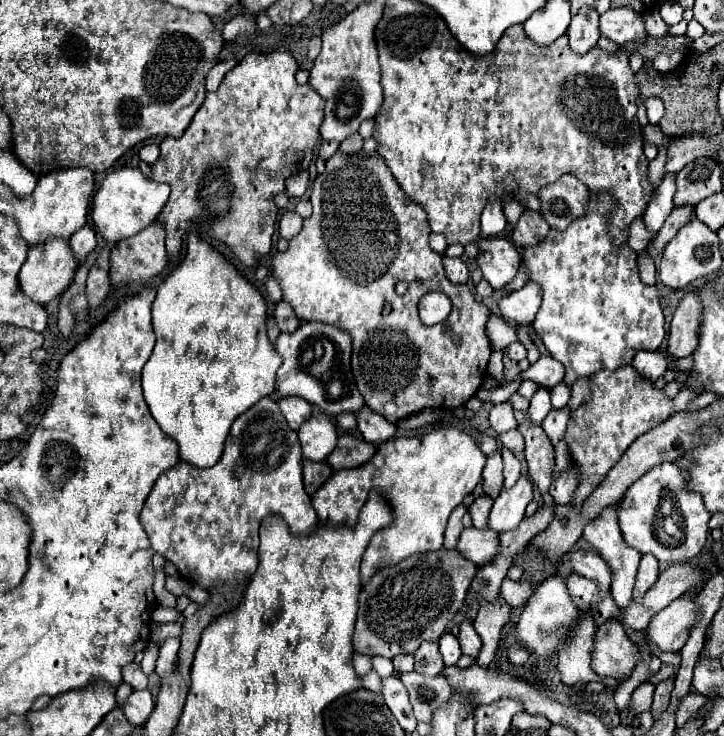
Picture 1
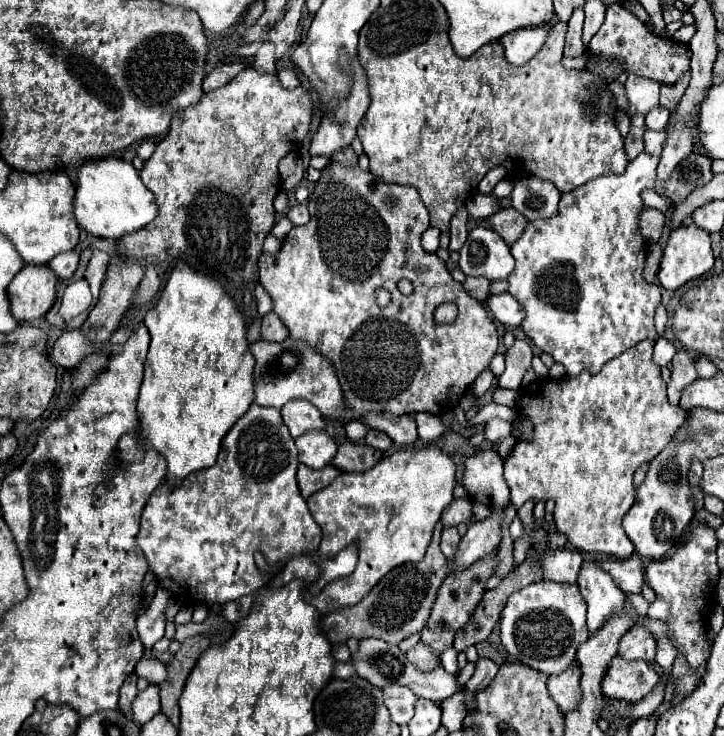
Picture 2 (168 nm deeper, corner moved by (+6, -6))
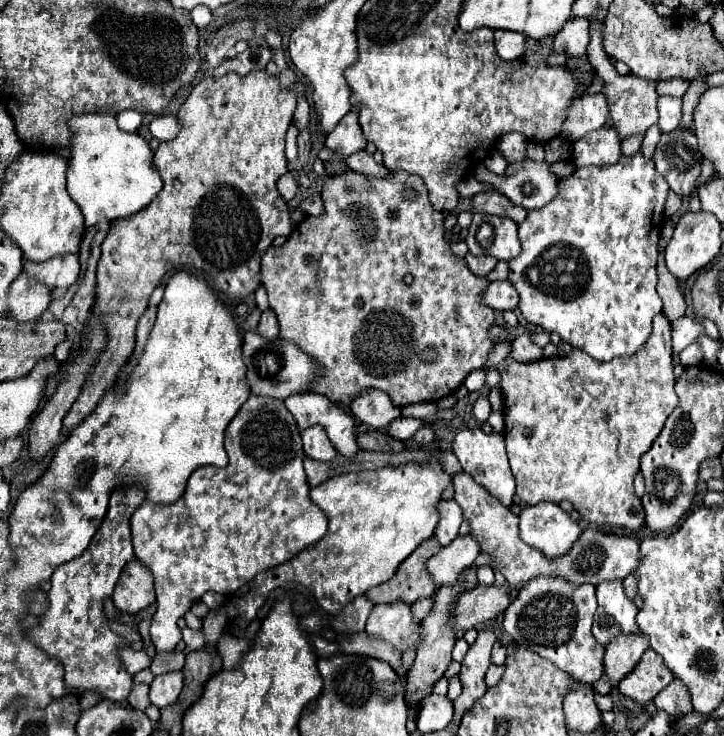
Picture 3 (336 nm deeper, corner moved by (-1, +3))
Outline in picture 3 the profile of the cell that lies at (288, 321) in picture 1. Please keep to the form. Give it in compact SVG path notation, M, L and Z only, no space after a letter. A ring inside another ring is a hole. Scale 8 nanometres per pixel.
M273 309L263 311L257 333L263 333L263 337L267 337L267 339L277 339L279 337L279 323L277 323L277 317L275 317Z

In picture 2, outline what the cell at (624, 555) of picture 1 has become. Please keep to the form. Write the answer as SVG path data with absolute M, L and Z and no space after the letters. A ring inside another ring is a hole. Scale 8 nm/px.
M642 340L638 342L638 346L626 350L624 354L620 354L618 358L610 360L598 374L580 374L580 376L562 376L562 378L538 378L536 382L528 384L528 386L522 386L518 392L518 404L516 404L516 412L522 420L526 420L530 426L532 426L532 436L526 438L526 436L520 436L512 448L512 452L504 458L504 478L512 490L512 504L516 508L520 508L524 502L528 500L554 500L556 502L556 510L554 510L554 518L556 518L556 528L568 536L570 544L574 548L578 548L580 552L594 552L594 554L606 554L606 556L612 556L612 558L618 558L618 560L626 560L632 556L634 552L634 544L630 542L630 538L626 536L626 532L622 530L622 518L626 516L626 512L630 510L632 502L634 502L634 486L632 486L632 474L634 470L648 462L650 458L654 458L668 442L670 442L670 436L674 434L674 430L678 430L684 420L686 420L686 412L680 408L680 406L672 406L666 398L666 382L662 380L660 376L660 366L654 364L652 360L652 350L654 350L654 340Z

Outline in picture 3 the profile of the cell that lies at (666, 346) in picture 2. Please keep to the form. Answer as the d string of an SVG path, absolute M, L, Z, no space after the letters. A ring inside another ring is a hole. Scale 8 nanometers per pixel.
M689 317L671 321L671 331L673 331L673 355L679 355L687 345L691 345L699 335L705 333L703 325Z

